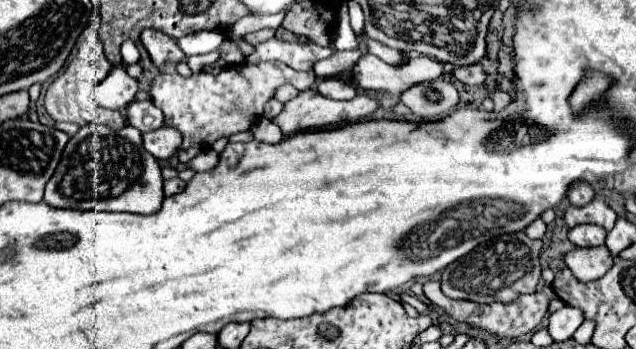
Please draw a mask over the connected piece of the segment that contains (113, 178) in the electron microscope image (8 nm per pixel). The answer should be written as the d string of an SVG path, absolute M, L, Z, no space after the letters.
M86 124L70 138L44 192L46 204L54 208L132 214L154 214L160 208L162 198L160 166L152 154L146 154L142 134L132 126L110 130L100 124Z

